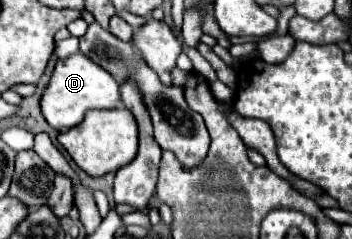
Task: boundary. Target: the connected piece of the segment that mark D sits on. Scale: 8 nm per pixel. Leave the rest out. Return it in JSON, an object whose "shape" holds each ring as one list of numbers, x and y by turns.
{"shape":[[73,53,65,59,57,59,53,75,41,95,41,113,53,129,67,131,79,125,89,109,115,109,119,103,119,83,83,53]]}

